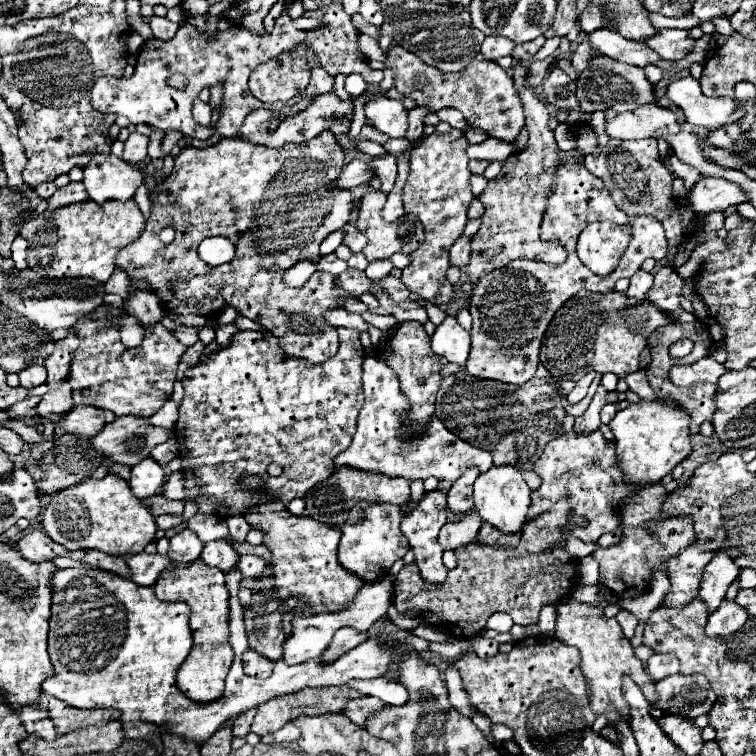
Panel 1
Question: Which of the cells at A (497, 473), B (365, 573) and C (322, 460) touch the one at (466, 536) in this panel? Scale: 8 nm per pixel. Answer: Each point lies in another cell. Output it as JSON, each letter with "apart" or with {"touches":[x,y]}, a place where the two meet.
{"A":{"touches":[478,516]},"B":"apart","C":"apart"}

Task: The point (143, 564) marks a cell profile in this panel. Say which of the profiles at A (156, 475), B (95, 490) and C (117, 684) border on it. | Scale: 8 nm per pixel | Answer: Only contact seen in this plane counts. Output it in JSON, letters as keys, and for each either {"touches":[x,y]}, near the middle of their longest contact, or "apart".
{"A":"apart","B":{"touches":[133,553]},"C":{"touches":[138,583]}}

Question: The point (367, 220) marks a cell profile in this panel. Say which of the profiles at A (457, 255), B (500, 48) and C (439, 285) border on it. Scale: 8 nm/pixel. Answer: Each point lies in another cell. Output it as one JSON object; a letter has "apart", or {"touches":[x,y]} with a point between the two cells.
{"A":"apart","B":"apart","C":{"touches":[423,229]}}

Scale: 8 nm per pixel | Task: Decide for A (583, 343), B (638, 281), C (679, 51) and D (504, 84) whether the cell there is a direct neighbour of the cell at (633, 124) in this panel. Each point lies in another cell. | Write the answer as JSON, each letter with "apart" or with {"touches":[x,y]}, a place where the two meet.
{"A":"apart","B":"apart","C":"apart","D":"apart"}

